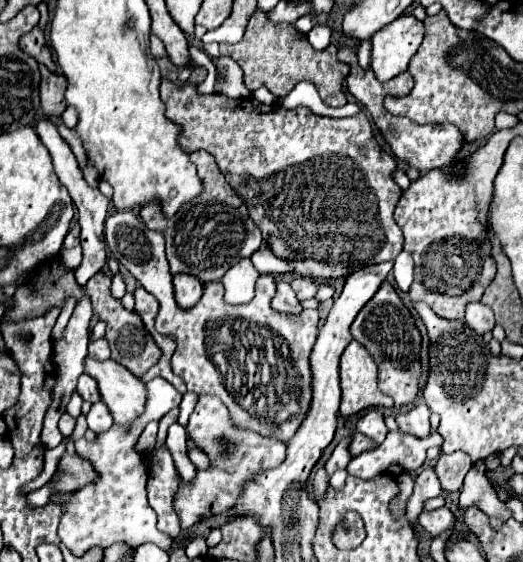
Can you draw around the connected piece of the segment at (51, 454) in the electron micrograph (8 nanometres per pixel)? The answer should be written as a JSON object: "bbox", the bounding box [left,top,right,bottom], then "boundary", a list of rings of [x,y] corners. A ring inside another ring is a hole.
{"bbox":[21,437,69,494],"boundary":[[[66,437],[62,440],[59,446],[53,449],[46,449],[44,454],[44,469],[42,473],[34,481],[24,485],[21,488],[23,493],[28,494],[36,489],[41,488],[52,478],[57,470],[57,464],[61,454],[66,451],[66,443],[68,440],[69,437]]]}

